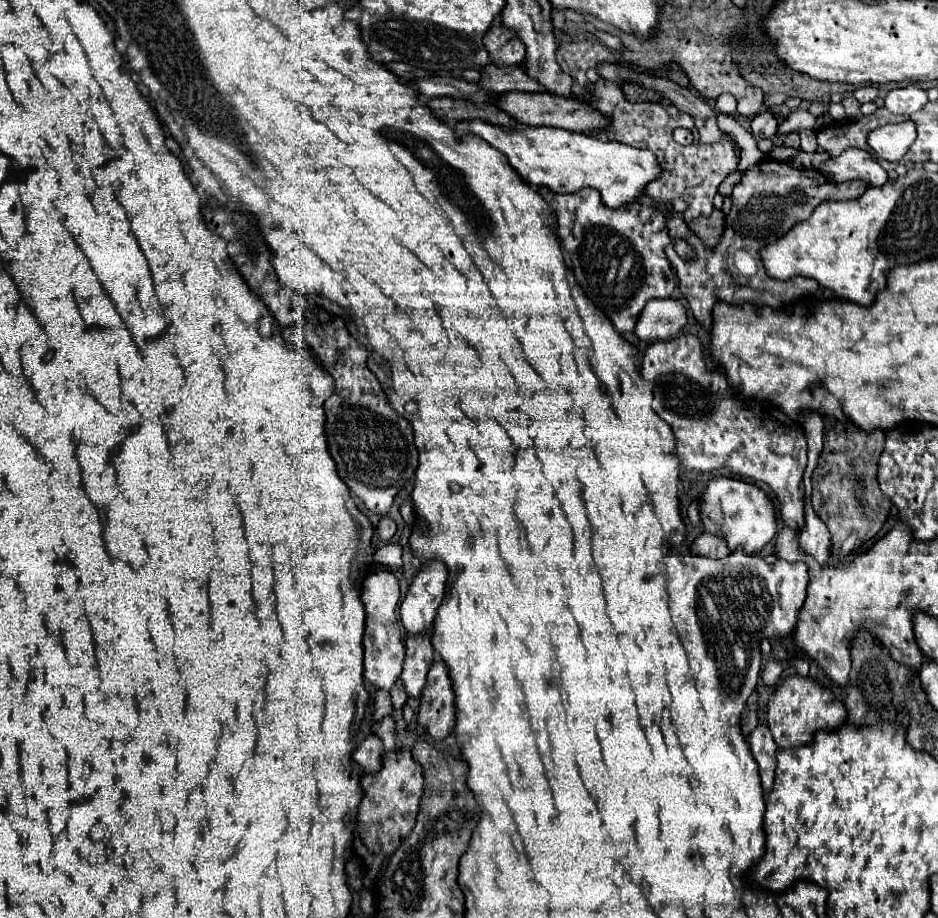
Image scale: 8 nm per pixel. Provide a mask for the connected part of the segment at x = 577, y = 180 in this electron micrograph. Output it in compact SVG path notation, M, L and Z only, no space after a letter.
M462 120L454 126L454 134L458 138L466 134L474 134L496 150L504 152L512 164L512 168L528 182L536 186L548 186L552 192L576 192L580 188L592 186L600 190L602 200L610 208L618 208L622 204L634 202L644 186L660 176L660 164L650 150L632 148L622 142L608 142L602 138L594 138L580 132L570 132L562 128L502 128L488 124L484 120Z

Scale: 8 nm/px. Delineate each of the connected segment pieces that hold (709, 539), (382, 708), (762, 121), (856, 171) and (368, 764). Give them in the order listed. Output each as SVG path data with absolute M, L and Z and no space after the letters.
M700 534L694 542L692 542L692 554L694 556L704 556L704 558L716 558L716 548L724 546L724 540L720 536L714 534Z
M378 690L378 692L376 692L374 708L376 708L376 712L374 712L374 718L376 718L376 720L382 720L384 716L388 716L388 714L394 712L392 700L390 700L390 692L388 692L388 690Z
M764 110L758 116L754 116L750 128L752 128L754 138L770 138L770 140L774 140L776 132L778 132L778 120L774 118L772 112Z
M860 148L844 150L840 156L820 164L820 170L828 174L834 182L864 180L870 186L882 186L888 182L886 170L870 156L870 152Z
M370 734L358 744L352 758L364 768L366 774L372 774L382 768L382 752L384 752L382 740L376 734Z

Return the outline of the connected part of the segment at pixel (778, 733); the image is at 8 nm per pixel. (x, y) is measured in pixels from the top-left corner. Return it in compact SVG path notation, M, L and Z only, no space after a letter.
M788 676L768 702L768 728L780 748L798 748L814 740L816 730L838 730L846 722L846 706L814 680L804 676Z

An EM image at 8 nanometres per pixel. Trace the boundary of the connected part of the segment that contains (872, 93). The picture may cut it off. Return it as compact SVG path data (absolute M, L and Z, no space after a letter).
M876 86L858 88L858 90L854 92L854 98L856 98L860 104L864 104L864 102L874 102L876 96L878 96L878 88L876 88Z

